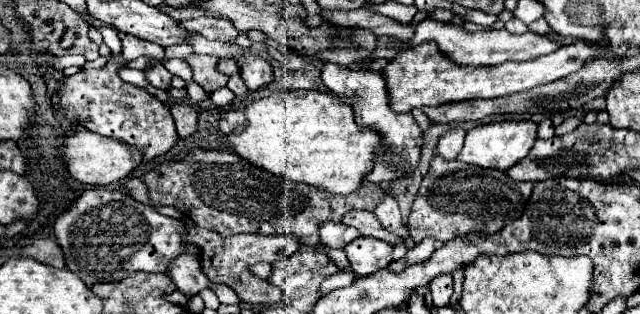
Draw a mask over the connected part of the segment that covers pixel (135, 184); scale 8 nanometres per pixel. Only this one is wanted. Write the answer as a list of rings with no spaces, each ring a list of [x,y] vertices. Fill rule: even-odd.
[[[141,177],[129,179],[129,183],[125,183],[125,191],[127,191],[133,199],[137,199],[137,201],[141,201],[141,203],[149,203],[149,199],[147,199],[147,189],[143,187]]]

